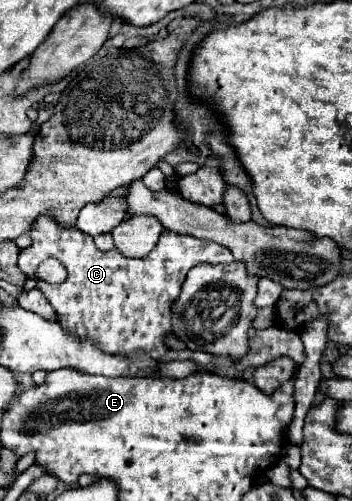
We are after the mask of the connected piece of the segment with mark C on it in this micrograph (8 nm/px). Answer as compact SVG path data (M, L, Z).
M40 217L30 237L32 247L20 251L18 267L26 277L32 277L40 261L48 257L62 261L68 269L68 279L60 285L42 281L38 289L56 309L64 329L80 333L80 337L96 337L100 349L108 349L108 353L134 353L136 349L144 349L152 353L152 357L162 359L166 353L162 339L170 333L170 305L178 297L186 273L198 263L232 263L232 253L228 253L226 247L172 231L164 231L154 251L144 259L130 259L120 251L100 251L92 237L74 227L66 229L56 225L52 217Z

